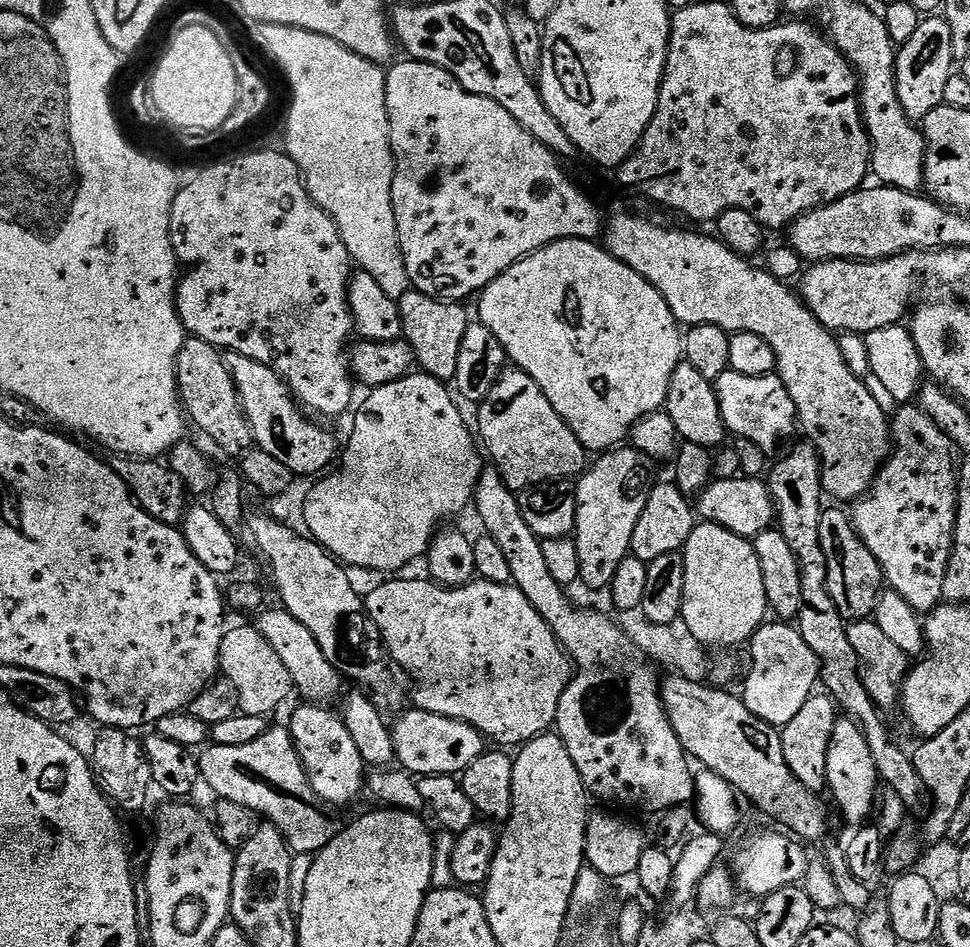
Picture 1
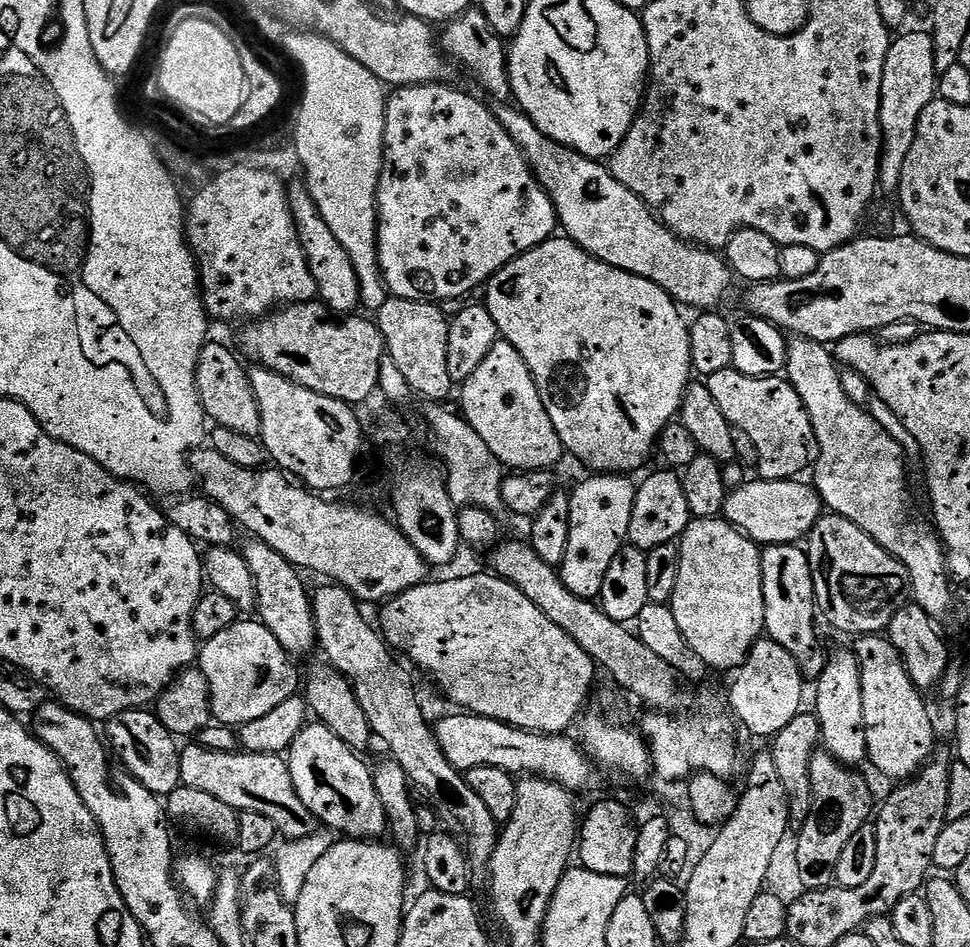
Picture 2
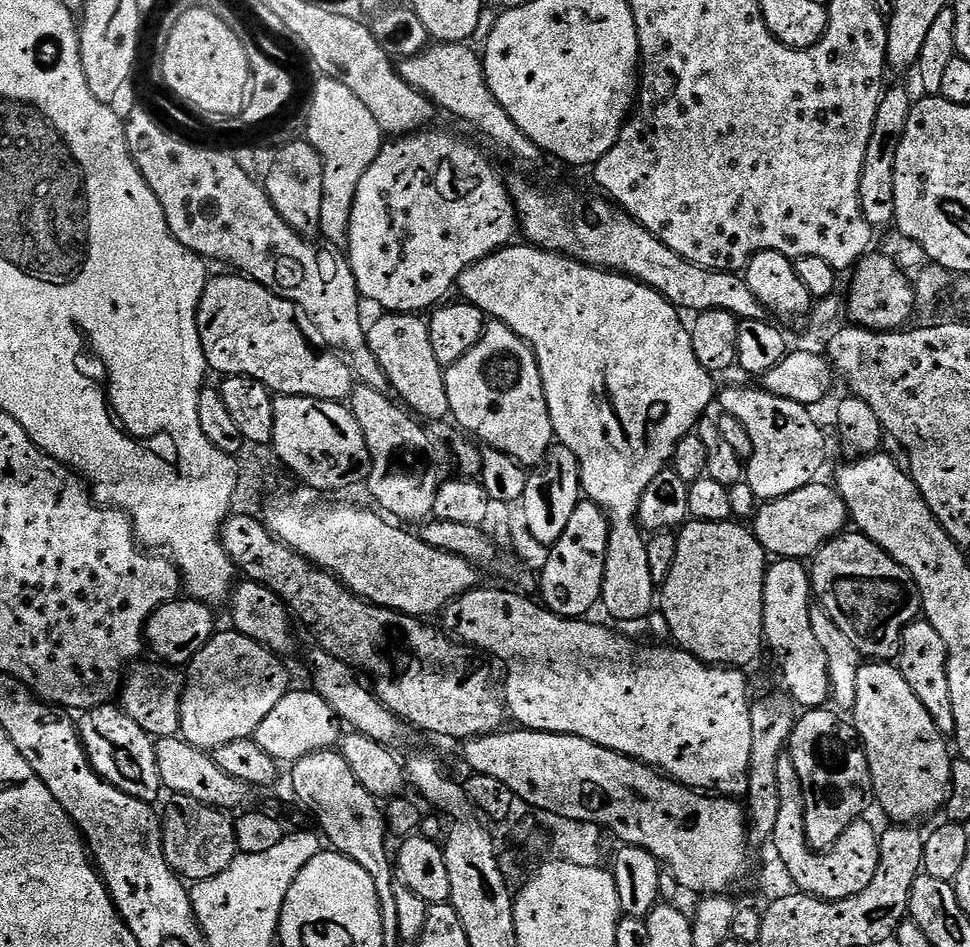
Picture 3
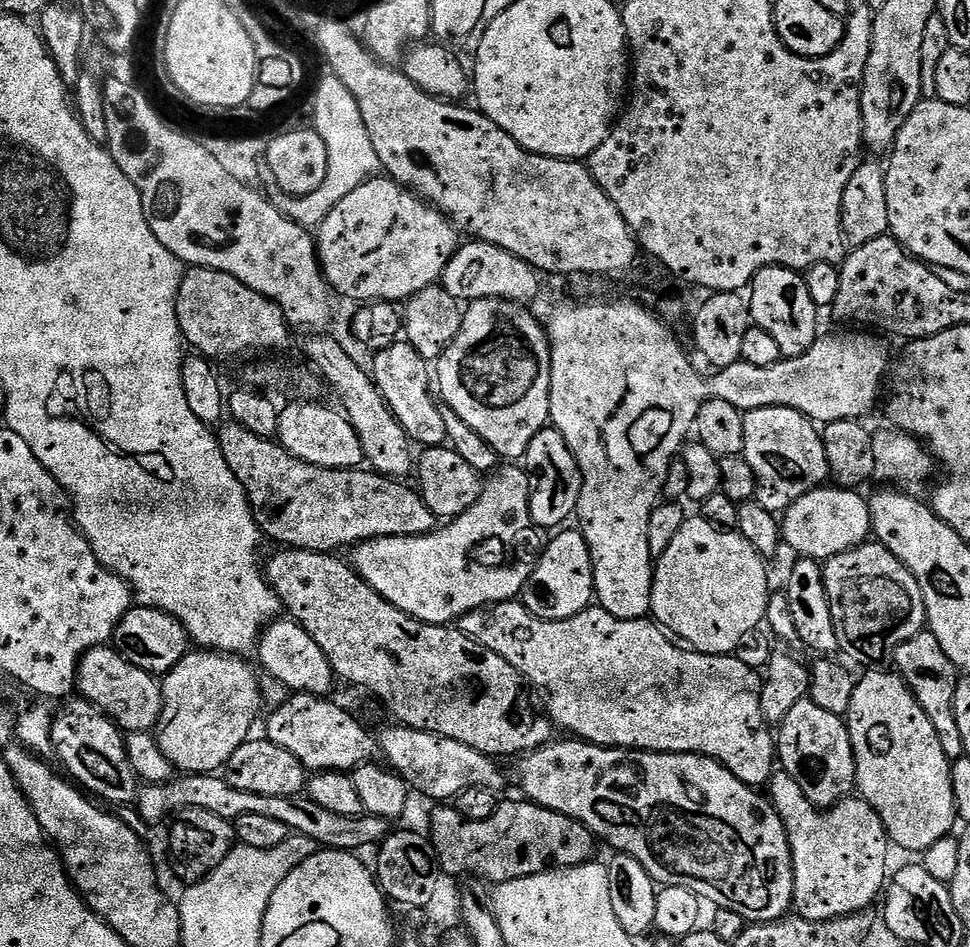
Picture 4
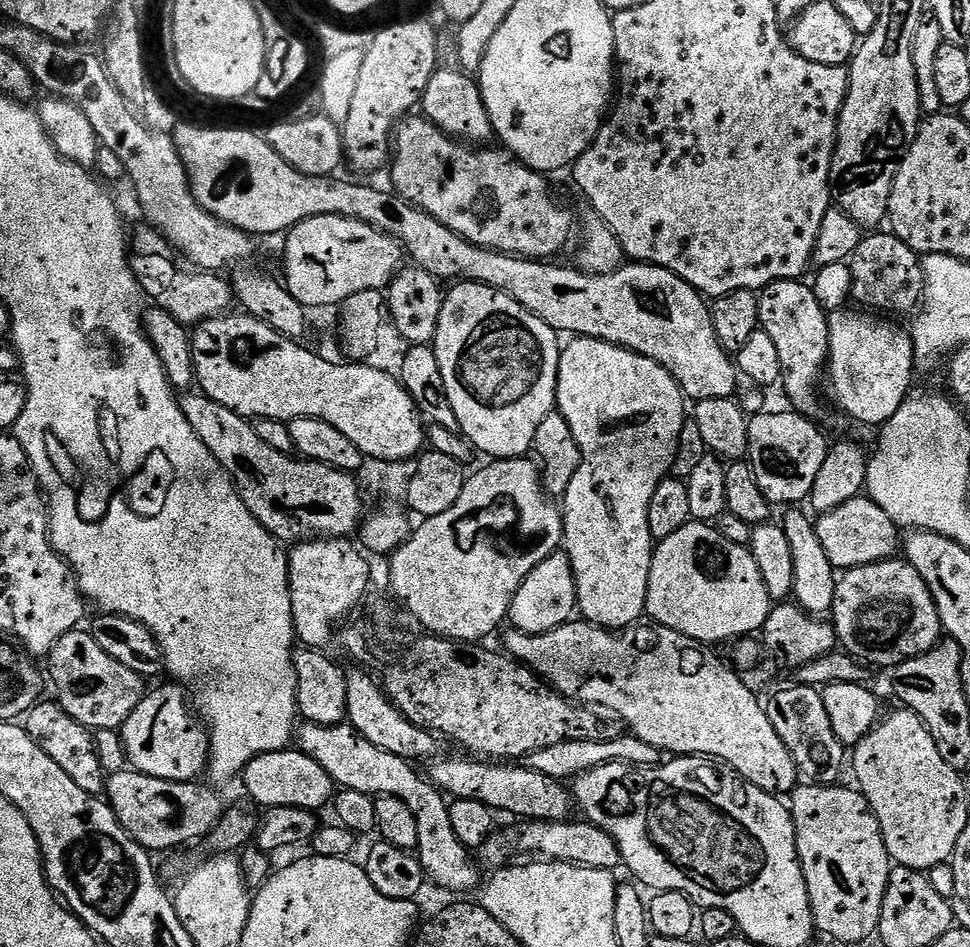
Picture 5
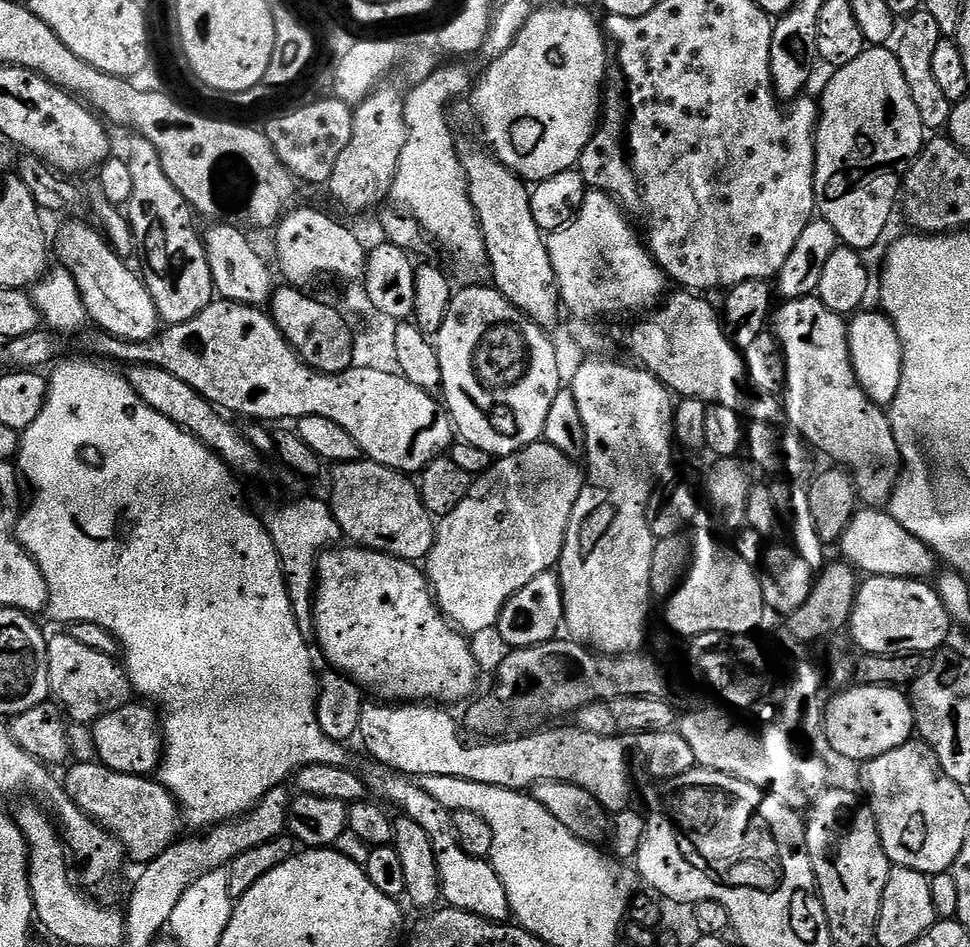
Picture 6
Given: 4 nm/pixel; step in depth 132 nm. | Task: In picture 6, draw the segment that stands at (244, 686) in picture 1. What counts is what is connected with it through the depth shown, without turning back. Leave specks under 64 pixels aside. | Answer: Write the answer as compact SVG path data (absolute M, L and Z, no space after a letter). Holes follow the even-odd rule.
M130 702L97 720L91 729L96 760L110 770L131 776L151 777L159 769L162 759L162 724L157 713L147 703Z

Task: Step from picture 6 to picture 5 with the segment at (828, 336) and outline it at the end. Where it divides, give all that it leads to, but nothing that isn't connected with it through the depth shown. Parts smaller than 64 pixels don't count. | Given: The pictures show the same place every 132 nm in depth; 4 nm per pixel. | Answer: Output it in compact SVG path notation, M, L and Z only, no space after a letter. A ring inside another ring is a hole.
M776 280L759 293L760 328L774 342L778 358L782 358L782 389L793 409L801 414L812 414L816 408L816 387L821 387L822 373L828 363L828 313L818 302L815 292L800 280Z

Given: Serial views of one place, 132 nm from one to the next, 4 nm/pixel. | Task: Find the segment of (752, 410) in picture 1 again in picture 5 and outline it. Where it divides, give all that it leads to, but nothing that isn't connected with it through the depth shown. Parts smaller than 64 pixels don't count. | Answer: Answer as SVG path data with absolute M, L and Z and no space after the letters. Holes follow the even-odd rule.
M787 410L788 412L764 412L761 416L752 416L748 421L749 428L749 448L747 452L747 459L752 465L754 474L758 478L758 486L762 486L762 494L766 494L769 504L779 506L779 504L788 504L784 506L796 506L799 500L807 501L811 497L814 490L814 478L818 478L818 470L822 470L822 462L826 462L826 454L830 447L829 441L824 441L824 436L811 424L807 415L801 414L795 410Z

